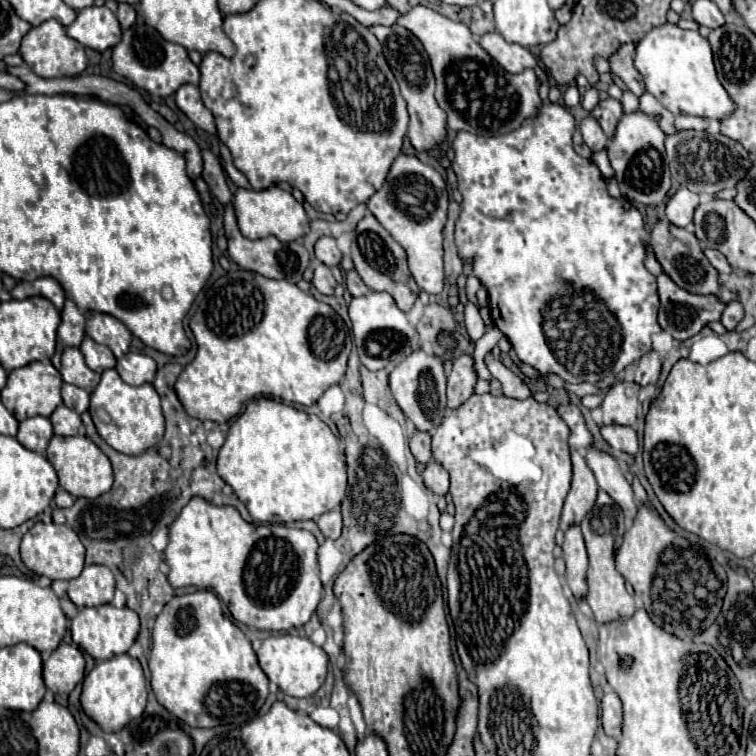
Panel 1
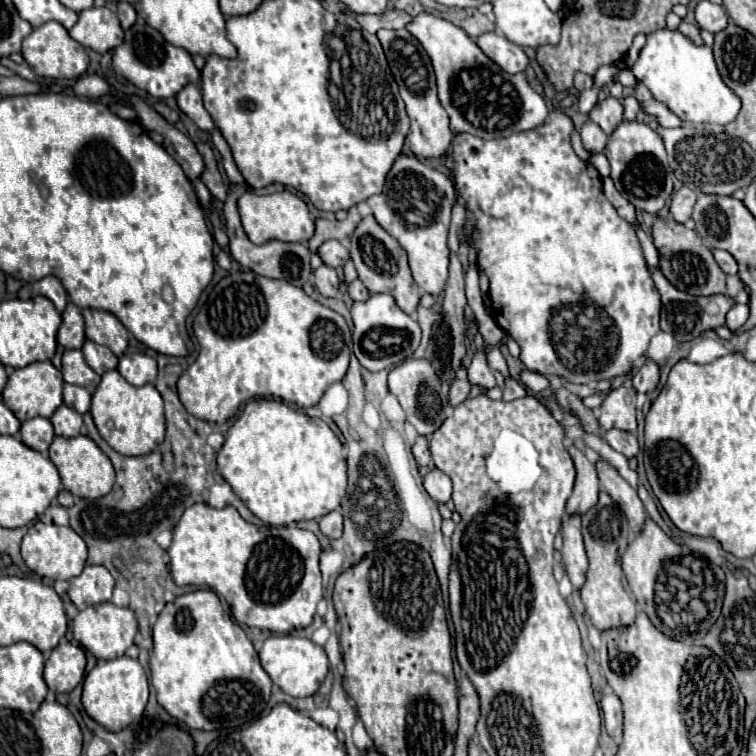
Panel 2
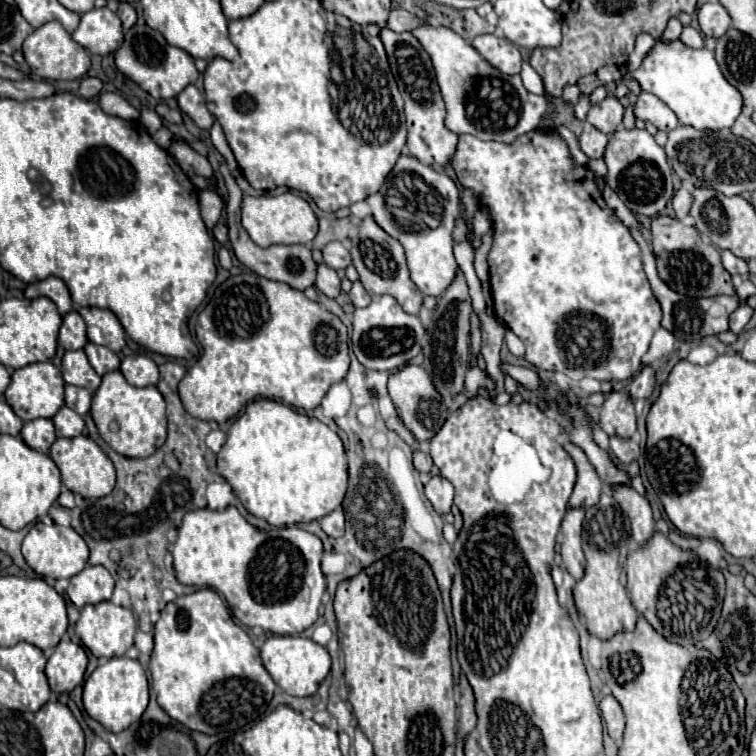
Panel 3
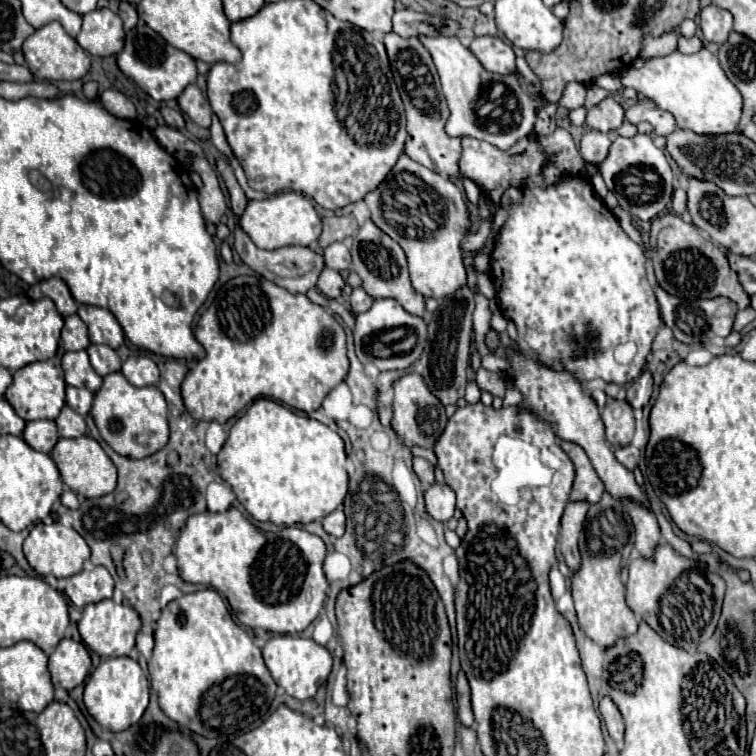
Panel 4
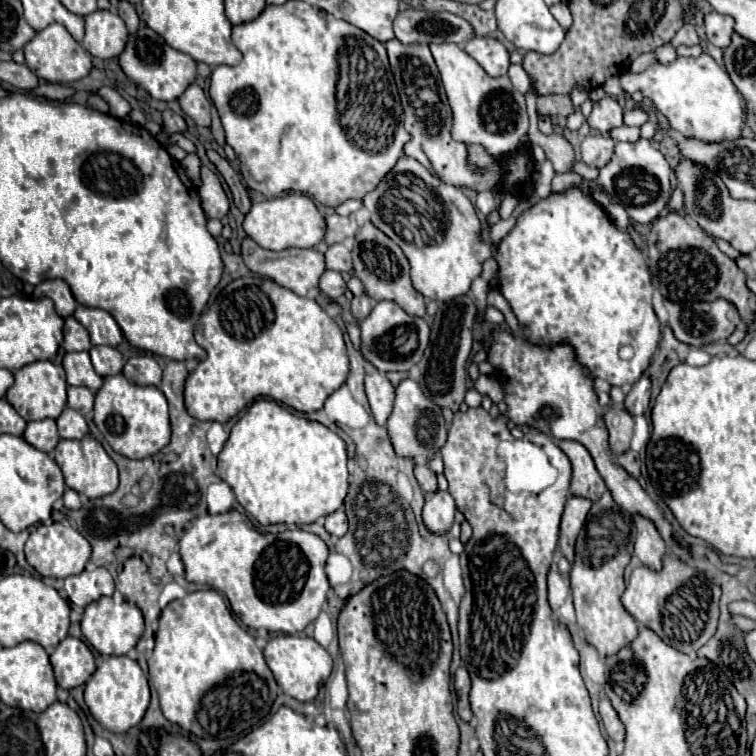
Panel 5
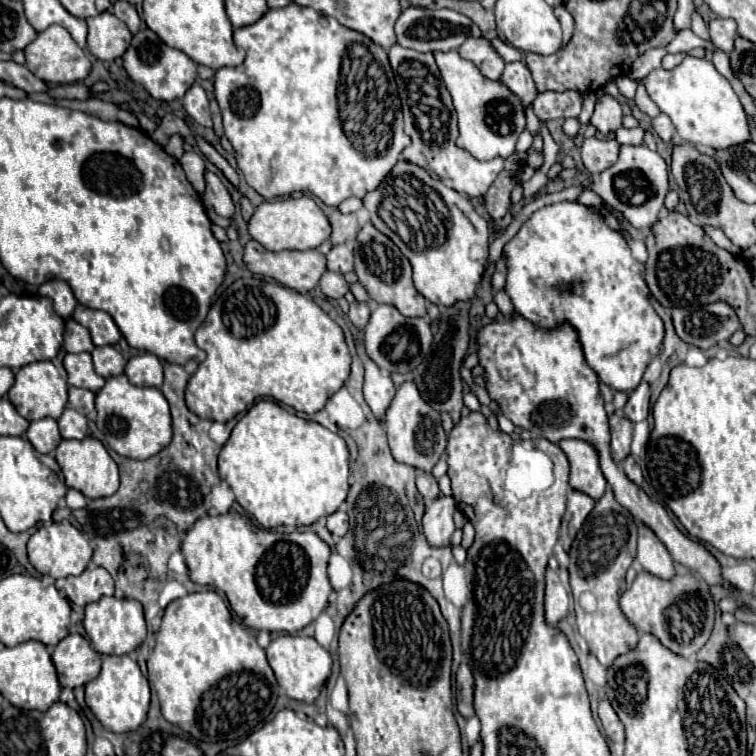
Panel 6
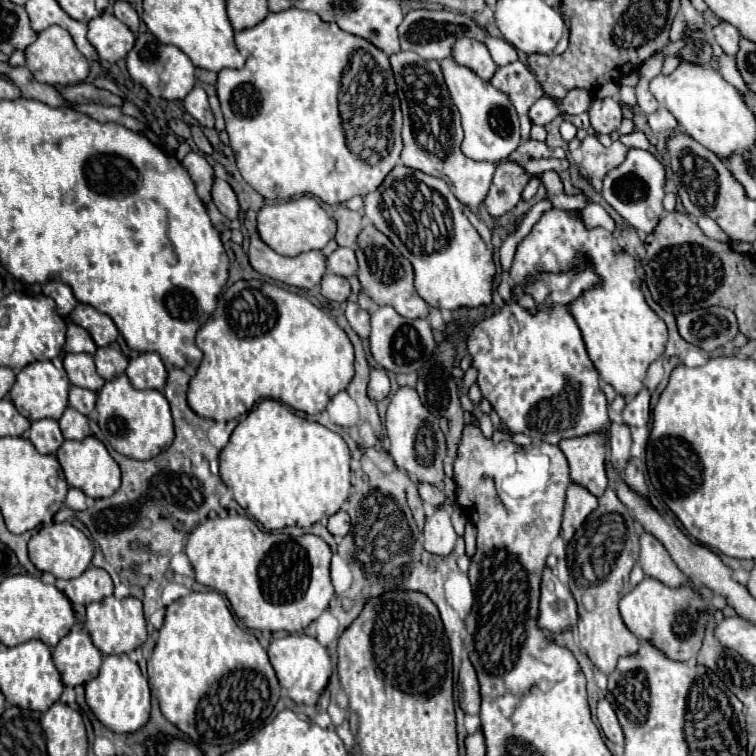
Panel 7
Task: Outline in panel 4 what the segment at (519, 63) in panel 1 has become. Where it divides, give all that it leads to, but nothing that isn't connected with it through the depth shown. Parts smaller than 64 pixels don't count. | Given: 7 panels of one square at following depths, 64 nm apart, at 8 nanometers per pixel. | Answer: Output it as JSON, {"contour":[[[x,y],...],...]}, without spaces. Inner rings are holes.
{"contour":[[[498,36],[474,38],[470,42],[470,52],[480,60],[480,64],[484,64],[484,68],[488,68],[488,72],[512,74],[516,70],[512,46]]]}

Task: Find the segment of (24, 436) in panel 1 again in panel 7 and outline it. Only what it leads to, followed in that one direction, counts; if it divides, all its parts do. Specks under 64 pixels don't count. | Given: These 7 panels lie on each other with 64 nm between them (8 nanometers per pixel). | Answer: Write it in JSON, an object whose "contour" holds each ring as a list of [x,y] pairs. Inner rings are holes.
{"contour":[[[36,420],[30,426],[30,432],[26,434],[34,448],[40,454],[56,454],[60,444],[64,442],[60,426],[56,420]]]}

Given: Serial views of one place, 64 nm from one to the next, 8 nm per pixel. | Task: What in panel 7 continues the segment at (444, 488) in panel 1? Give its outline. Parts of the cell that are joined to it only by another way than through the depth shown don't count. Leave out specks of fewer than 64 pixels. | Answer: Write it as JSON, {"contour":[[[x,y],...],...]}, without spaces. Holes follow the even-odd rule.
{"contour":[[[444,506],[436,508],[428,518],[424,526],[424,550],[430,554],[436,554],[440,558],[446,558],[454,552],[456,546],[456,532],[450,524],[450,510]]]}

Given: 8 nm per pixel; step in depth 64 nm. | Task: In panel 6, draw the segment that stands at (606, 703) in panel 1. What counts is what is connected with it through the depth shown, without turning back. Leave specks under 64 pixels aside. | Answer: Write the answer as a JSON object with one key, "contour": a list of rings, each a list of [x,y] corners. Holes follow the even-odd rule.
{"contour":[[[600,700],[598,718],[600,718],[602,726],[604,726],[606,736],[608,736],[612,742],[622,744],[622,742],[624,742],[624,726],[622,726],[622,722],[618,720],[618,716],[616,716],[616,712],[614,712],[614,708],[610,706],[608,700]]]}

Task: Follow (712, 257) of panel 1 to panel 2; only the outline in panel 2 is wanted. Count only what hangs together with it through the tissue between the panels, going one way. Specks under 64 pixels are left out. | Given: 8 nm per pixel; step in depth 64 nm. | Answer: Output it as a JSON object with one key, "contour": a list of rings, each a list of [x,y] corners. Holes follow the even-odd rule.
{"contour":[[[714,250],[714,258],[718,262],[718,266],[726,272],[726,274],[736,274],[738,272],[738,266],[736,266],[736,260],[730,252],[724,252],[724,250]]]}

